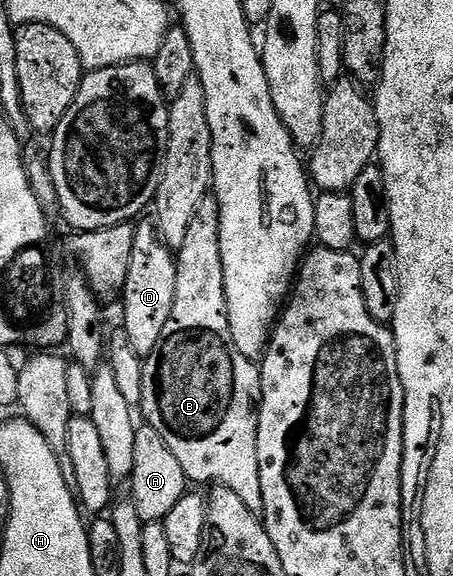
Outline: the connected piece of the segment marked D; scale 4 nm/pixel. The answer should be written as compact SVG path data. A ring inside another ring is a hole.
M154 222L139 223L133 237L133 257L129 257L129 277L123 286L123 323L121 330L129 337L129 345L137 349L140 357L153 353L161 332L165 330L165 321L173 313L173 297L177 293L177 265L172 248L163 243L159 228Z

